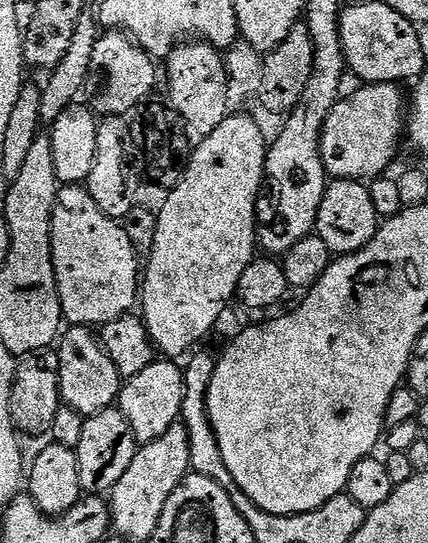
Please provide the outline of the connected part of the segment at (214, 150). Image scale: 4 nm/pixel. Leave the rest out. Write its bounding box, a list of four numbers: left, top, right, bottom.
[139,113,267,357]

